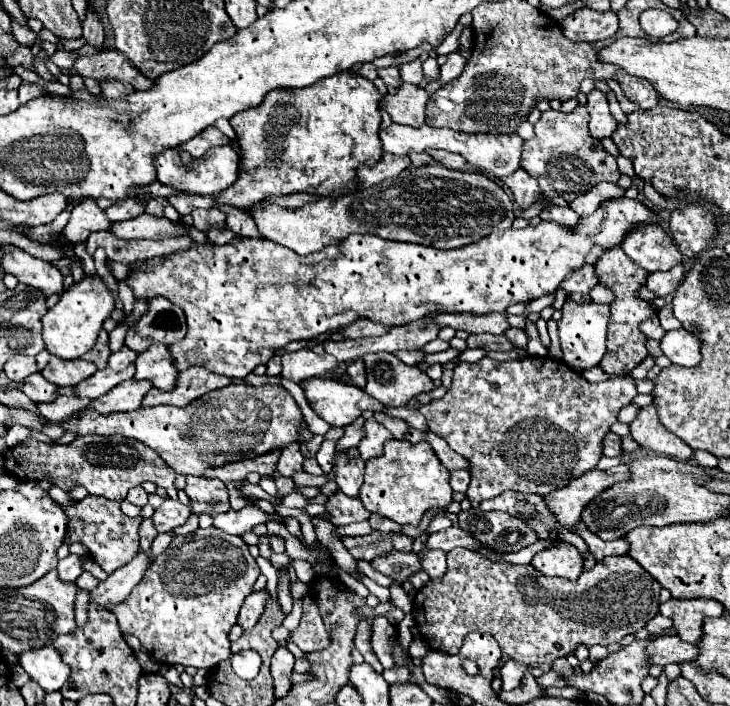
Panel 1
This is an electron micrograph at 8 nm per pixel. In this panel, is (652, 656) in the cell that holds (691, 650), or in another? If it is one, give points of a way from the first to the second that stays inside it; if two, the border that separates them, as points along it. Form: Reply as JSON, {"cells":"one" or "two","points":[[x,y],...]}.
{"cells":"one","points":[[659,661]]}

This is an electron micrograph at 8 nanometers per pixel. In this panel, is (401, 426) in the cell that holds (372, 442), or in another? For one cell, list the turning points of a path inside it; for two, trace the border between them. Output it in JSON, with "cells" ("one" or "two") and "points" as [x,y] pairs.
{"cells":"two","points":[[373,418],[375,418],[379,423],[382,423],[393,434],[394,438]]}

